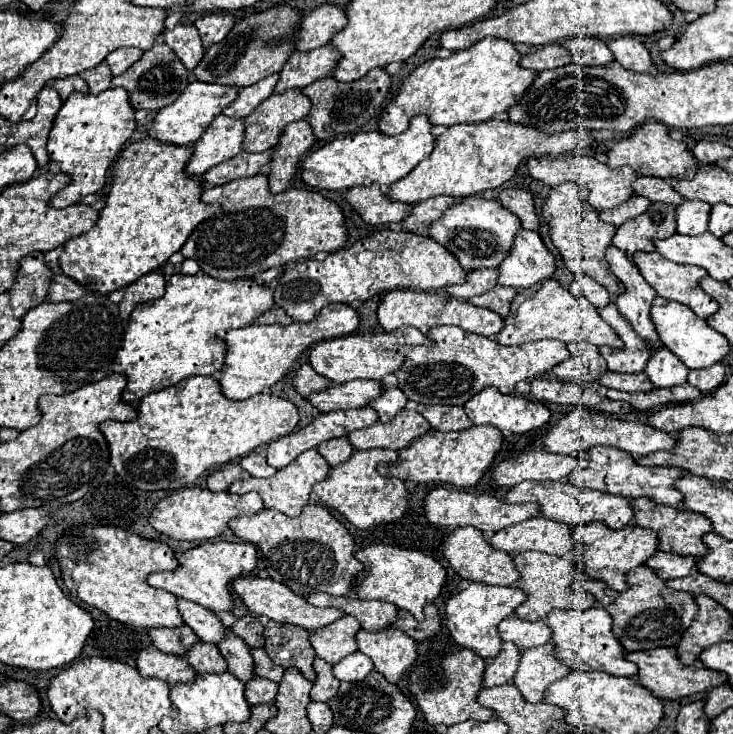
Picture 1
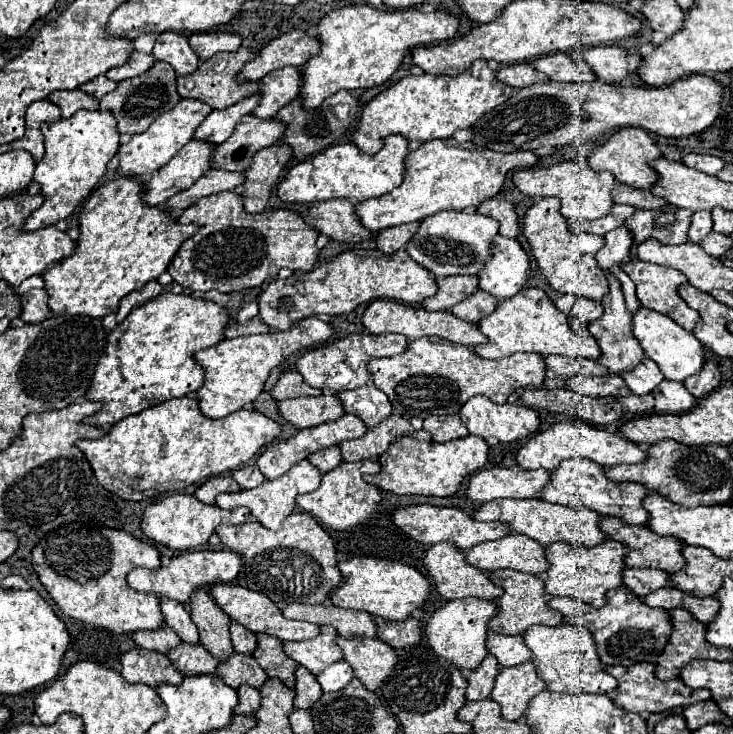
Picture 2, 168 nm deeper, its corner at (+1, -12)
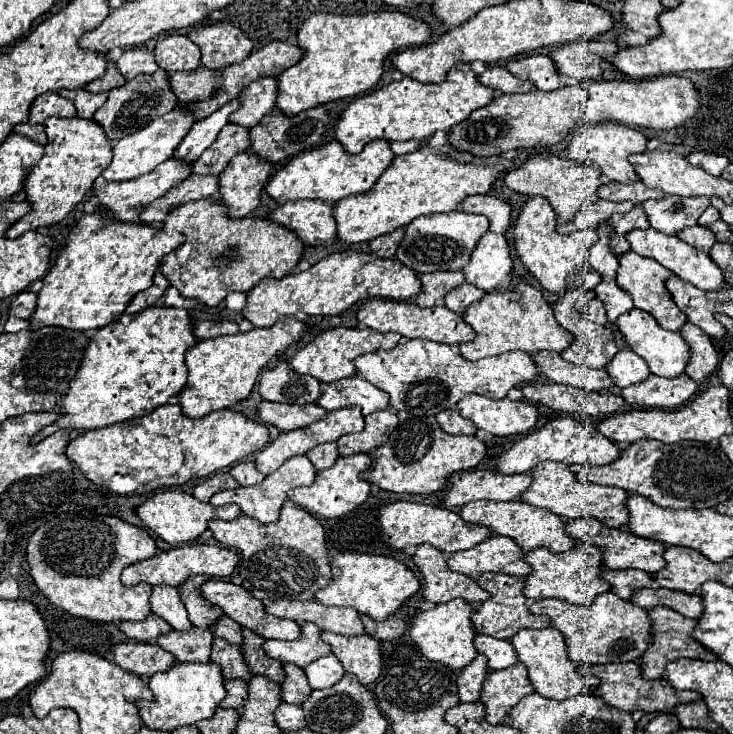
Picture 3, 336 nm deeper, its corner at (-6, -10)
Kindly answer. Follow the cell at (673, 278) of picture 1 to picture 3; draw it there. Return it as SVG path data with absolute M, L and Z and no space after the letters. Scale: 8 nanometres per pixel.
M625 252L625 254L619 258L617 284L633 296L635 308L653 314L663 328L673 330L673 332L679 332L681 326L687 324L687 318L685 318L685 312L679 310L679 306L673 302L673 296L671 296L671 294L667 292L667 288L665 288L665 280L671 278L671 276L673 276L673 272L671 272L671 270L665 270L665 266L661 266L661 264L659 264L657 260L653 260L653 258L639 256L639 254L635 254L635 252Z

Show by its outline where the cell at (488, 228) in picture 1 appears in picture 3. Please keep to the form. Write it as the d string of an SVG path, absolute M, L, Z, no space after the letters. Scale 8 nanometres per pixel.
M463 210L421 216L405 228L405 238L395 258L401 260L405 266L417 270L419 274L437 270L461 270L465 262L469 262L473 250L477 248L477 242L487 230L489 230L489 218L481 214L469 214Z

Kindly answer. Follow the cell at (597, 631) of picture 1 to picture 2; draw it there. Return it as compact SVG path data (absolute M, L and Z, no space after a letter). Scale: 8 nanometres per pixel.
M570 624L560 626L530 626L524 632L524 644L532 652L532 664L536 666L538 676L546 682L546 688L552 692L568 694L610 694L616 688L616 680L604 672L602 662L598 660L596 648L590 640L590 634L582 628L570 628Z

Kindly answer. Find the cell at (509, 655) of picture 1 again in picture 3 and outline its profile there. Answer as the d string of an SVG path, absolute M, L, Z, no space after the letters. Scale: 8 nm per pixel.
M479 654L469 666L463 668L463 672L457 678L459 700L461 702L477 702L481 696L487 674L489 674L489 666L485 662L485 656Z

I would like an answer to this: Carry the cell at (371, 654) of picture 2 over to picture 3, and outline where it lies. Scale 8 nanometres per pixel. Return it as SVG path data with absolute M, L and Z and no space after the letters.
M323 632L321 636L327 644L331 644L333 654L345 666L349 674L355 674L361 684L371 684L381 676L383 658L379 642L369 636L341 636L333 632Z

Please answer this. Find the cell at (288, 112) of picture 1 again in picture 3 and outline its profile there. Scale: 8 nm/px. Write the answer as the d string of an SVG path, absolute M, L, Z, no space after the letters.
M229 122L221 130L217 140L209 146L209 150L205 150L205 154L201 154L201 158L193 164L193 174L219 176L233 156L247 150L249 150L249 128Z

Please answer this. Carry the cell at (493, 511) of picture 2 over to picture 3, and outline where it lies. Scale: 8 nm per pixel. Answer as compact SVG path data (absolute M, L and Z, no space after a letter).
M489 500L469 502L461 510L461 518L471 524L489 526L497 534L513 538L525 552L533 548L541 548L541 546L549 548L551 552L565 552L575 544L575 540L569 538L569 534L565 534L565 522L561 518L557 518L555 514L549 514L549 510L541 510L539 506L529 506L527 502L521 502L521 500L517 502L489 502Z

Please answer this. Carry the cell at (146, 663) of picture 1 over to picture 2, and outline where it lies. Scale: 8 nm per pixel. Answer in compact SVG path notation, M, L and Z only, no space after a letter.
M134 648L122 654L122 676L128 682L142 682L152 688L158 684L180 684L182 674L170 664L166 654L154 652L154 650L142 650Z

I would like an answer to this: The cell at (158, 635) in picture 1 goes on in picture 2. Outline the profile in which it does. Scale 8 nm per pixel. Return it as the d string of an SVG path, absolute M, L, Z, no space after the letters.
M162 626L156 630L138 630L132 634L132 640L136 646L146 648L146 650L156 650L156 652L170 652L170 648L176 648L182 640L178 640L176 632L170 626Z

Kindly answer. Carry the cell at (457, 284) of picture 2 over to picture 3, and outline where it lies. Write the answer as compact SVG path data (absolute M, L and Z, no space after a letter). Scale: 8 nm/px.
M433 272L433 274L421 274L423 292L417 296L417 306L431 308L445 304L445 294L465 282L465 274L461 272Z

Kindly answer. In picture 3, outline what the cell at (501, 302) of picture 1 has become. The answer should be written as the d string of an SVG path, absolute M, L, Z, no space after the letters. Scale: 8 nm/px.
M465 282L459 288L451 290L445 296L445 306L457 314L465 314L465 308L469 308L473 302L479 302L487 292L483 292L481 288L475 288L473 284Z

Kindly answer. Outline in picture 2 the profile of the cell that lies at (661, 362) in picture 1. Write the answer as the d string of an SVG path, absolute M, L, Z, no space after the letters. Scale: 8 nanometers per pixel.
M642 358L638 366L634 366L632 370L624 370L620 376L624 378L626 386L638 396L644 396L646 392L650 392L650 388L656 388L664 378L662 372L658 372L658 366L648 358Z

